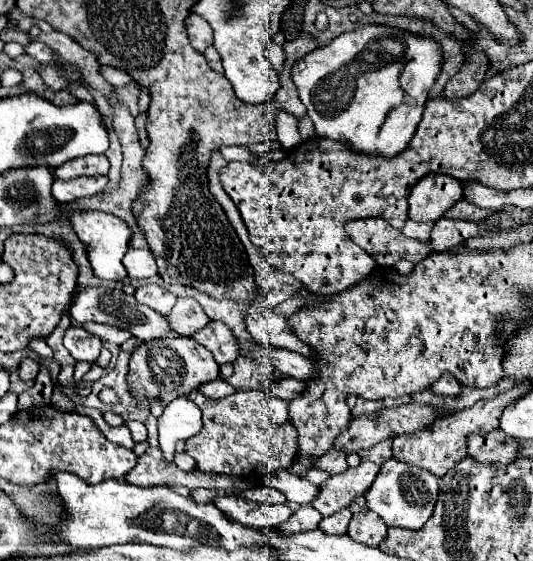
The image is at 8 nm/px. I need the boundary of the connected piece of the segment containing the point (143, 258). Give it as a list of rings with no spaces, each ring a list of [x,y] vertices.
[[[130,249],[122,259],[130,279],[148,279],[158,273],[150,249]]]

